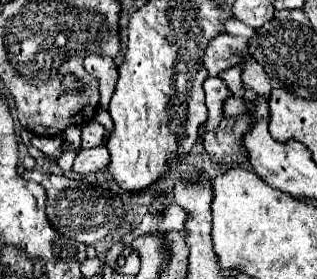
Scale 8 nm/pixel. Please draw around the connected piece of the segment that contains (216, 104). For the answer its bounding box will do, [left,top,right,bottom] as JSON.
[203,77,229,131]

